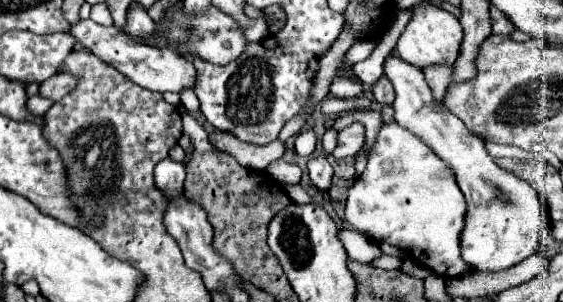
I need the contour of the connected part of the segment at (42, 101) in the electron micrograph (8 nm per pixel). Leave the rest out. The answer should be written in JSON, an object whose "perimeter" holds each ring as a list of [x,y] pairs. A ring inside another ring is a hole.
{"perimeter":[[[31,96],[29,98],[29,114],[33,114],[33,116],[41,116],[41,114],[45,114],[49,108],[51,108],[51,100],[47,100],[47,98],[41,98],[41,96]]]}

